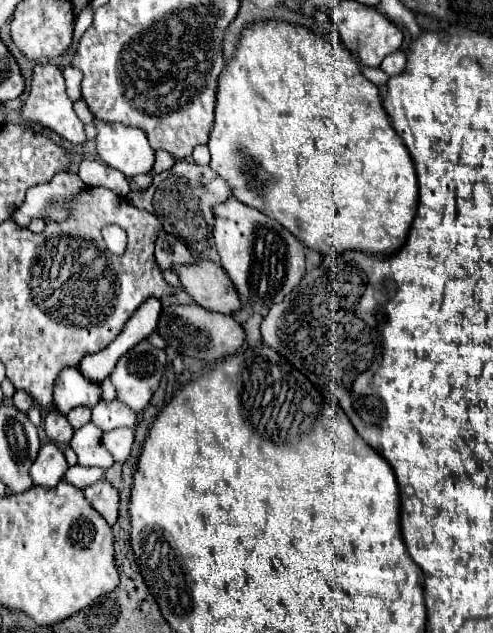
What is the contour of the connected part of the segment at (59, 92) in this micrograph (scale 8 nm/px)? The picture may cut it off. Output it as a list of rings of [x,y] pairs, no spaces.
[[[53,62],[35,66],[31,92],[29,92],[27,102],[21,108],[21,114],[23,114],[23,118],[27,122],[39,122],[45,128],[51,128],[61,138],[65,138],[65,140],[69,140],[73,144],[85,144],[87,142],[87,136],[85,136],[85,130],[83,130],[83,122],[77,118],[77,114],[73,110],[73,102],[65,94],[65,82],[63,82],[61,70]]]

